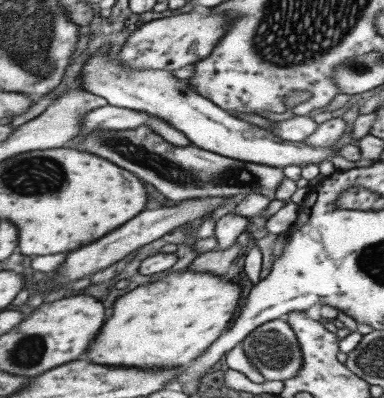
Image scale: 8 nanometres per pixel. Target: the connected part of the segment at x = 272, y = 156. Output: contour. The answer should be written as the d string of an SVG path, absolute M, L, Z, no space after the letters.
M106 45L102 49L95 49L93 57L83 65L81 88L95 96L100 96L107 105L138 110L146 112L149 116L162 118L175 130L181 132L193 146L241 162L281 169L284 166L318 165L325 160L331 161L334 156L340 156L349 162L357 162L361 157L360 148L354 142L333 149L332 147L314 147L273 136L273 133L247 123L243 117L238 118L215 106L205 97L199 96L185 79L172 77L171 71L133 71L133 69L121 67L116 59L109 58L109 47Z

